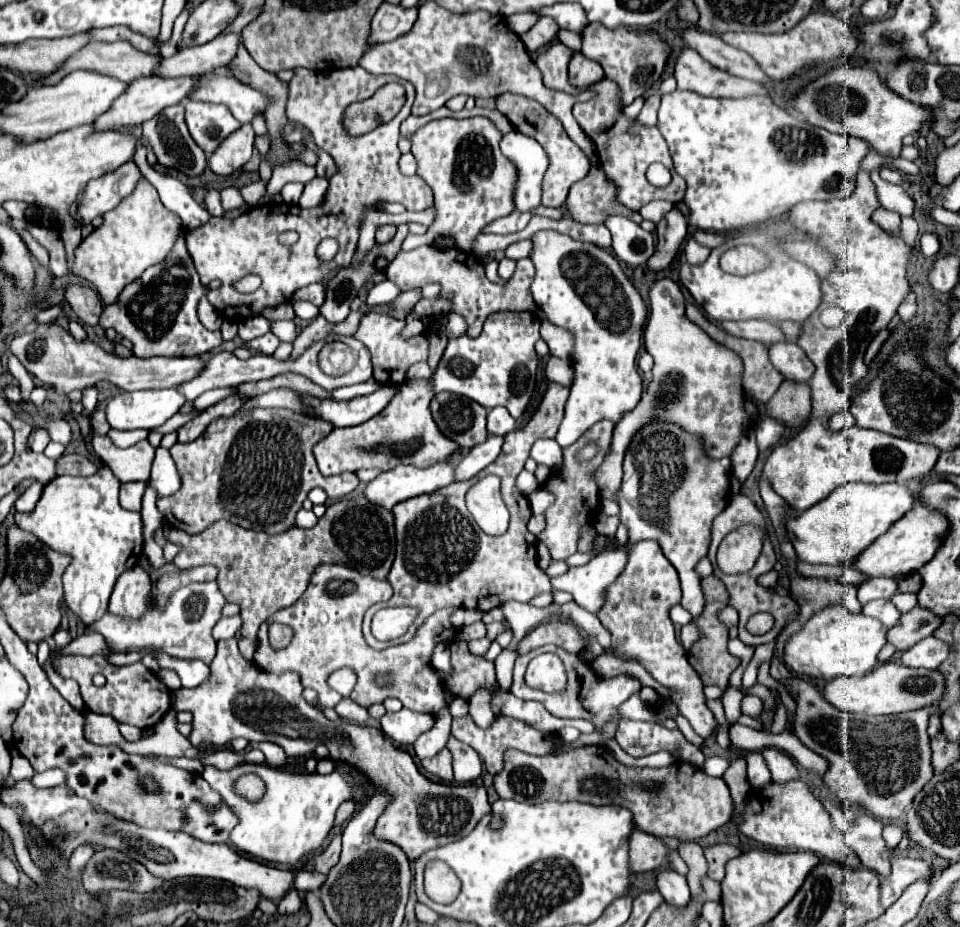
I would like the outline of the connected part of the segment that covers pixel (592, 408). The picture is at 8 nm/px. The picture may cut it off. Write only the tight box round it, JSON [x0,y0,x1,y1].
[530,232,648,448]

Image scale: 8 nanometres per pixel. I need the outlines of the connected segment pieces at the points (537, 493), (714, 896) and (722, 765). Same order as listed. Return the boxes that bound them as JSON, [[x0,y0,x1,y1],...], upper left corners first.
[[528,486,554,514],[702,878,720,900],[702,756,730,776]]

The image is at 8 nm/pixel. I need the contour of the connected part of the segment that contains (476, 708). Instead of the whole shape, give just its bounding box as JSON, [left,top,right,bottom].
[470,688,494,728]

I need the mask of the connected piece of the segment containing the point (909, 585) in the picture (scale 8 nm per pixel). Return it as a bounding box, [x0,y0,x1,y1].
[896,572,922,593]

